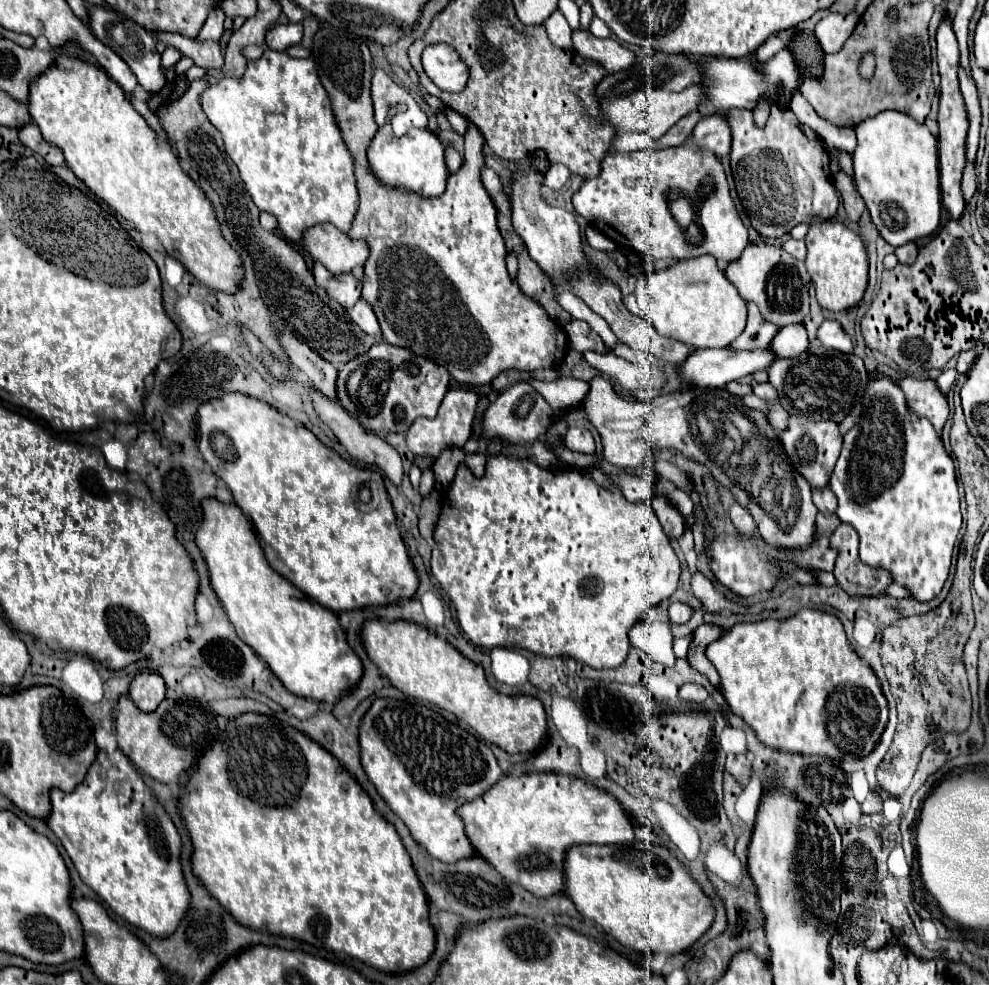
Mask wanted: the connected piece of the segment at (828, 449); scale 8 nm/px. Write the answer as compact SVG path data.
M790 416L786 430L776 430L776 436L780 438L780 444L784 446L784 452L788 456L790 466L802 474L810 486L828 486L832 470L836 466L836 458L840 456L842 446L842 434L838 430L836 422L812 422L804 416Z

